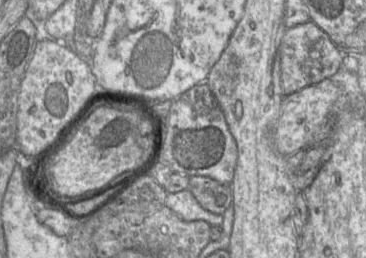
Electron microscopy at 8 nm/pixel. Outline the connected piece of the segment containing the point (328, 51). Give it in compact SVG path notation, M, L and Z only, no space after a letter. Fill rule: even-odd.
M309 20L286 29L280 44L281 87L284 97L334 75L342 66L343 54L330 37Z

